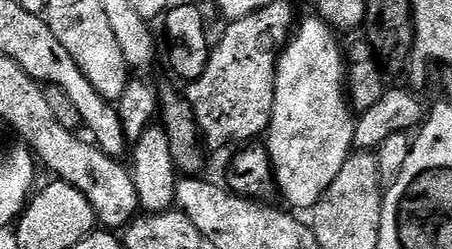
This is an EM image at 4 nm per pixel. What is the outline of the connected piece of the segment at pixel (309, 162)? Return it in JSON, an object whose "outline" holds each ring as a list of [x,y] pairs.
{"outline":[[[319,17],[301,18],[287,47],[276,65],[276,101],[272,110],[272,124],[266,132],[268,155],[272,158],[275,186],[296,207],[311,209],[322,193],[330,189],[338,169],[353,154],[356,142],[356,119],[346,90],[346,55],[340,51],[337,32],[332,24]]]}

